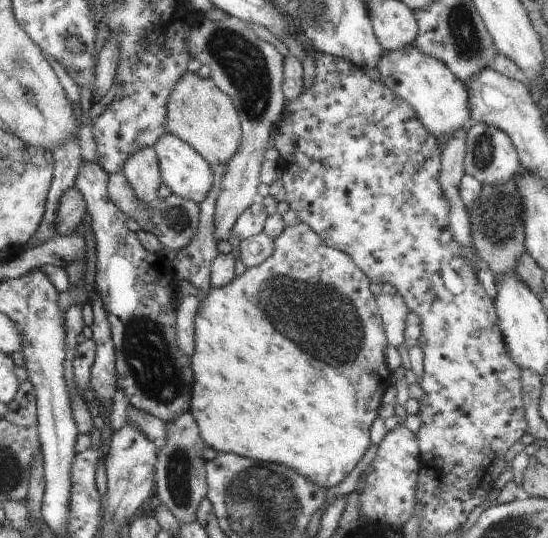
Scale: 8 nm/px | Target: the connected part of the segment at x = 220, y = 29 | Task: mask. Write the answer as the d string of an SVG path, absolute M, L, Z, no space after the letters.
M229 16L212 21L205 18L191 31L192 57L209 67L214 83L236 104L243 139L238 153L228 162L228 171L222 179L222 193L218 197L214 219L216 241L228 239L240 216L259 201L258 187L266 151L273 147L276 123L283 120L287 96L283 92L284 55L266 39L262 39L244 20Z

